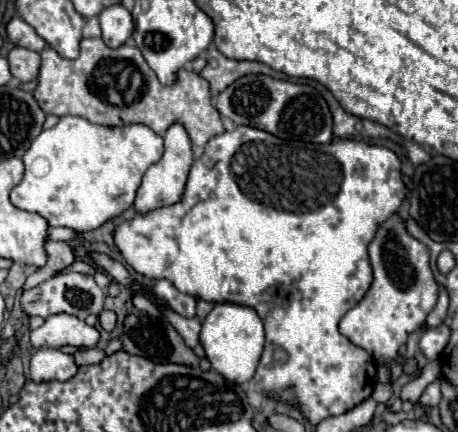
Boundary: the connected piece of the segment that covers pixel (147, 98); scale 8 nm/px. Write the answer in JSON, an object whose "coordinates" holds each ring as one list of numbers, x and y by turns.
{"coordinates":[[100,37,82,39,80,55,76,59,64,59,52,47,46,47,40,55,42,67,34,99,46,115,78,115,92,123,108,127,142,123,158,135,164,135,170,125,180,123,190,135,194,159,202,157,204,145,210,137,224,133,222,117,212,105,208,81,204,81,204,77,194,71,180,69,178,83,170,87,160,85,156,73,152,73,140,49,130,45,110,49]]}

